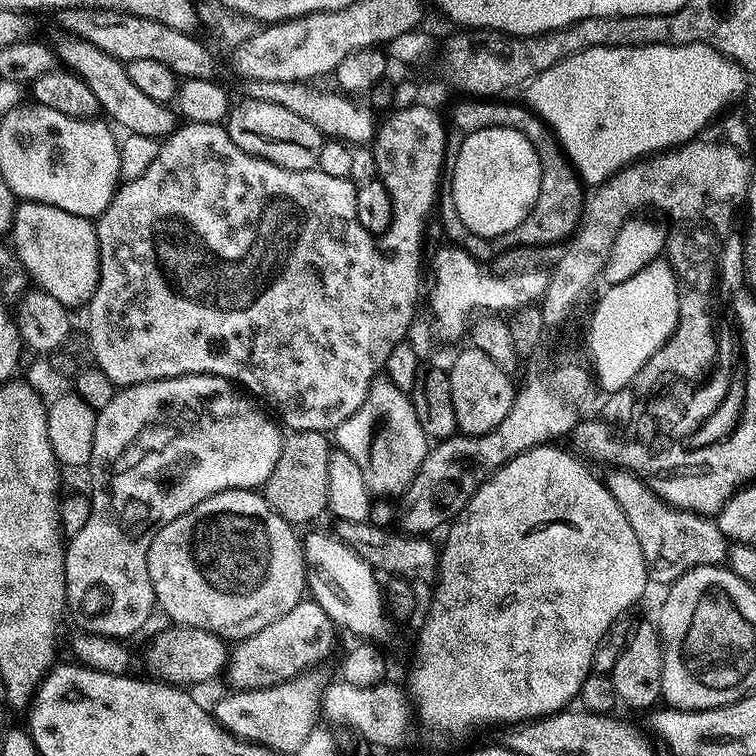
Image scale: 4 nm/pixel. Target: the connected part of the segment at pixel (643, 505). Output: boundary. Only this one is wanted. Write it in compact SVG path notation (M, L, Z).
M612 470L606 476L610 494L620 503L626 522L642 546L644 561L648 564L648 578L653 585L671 585L682 574L698 566L720 566L728 559L730 542L722 534L719 523L707 516L697 516L695 512L683 512L661 500L637 473L629 470Z

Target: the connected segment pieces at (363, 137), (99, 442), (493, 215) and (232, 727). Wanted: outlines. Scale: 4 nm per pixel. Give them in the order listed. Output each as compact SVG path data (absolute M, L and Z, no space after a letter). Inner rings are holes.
M261 80L247 81L246 92L247 99L266 100L286 106L286 110L294 110L298 118L306 118L325 137L335 138L347 142L352 146L364 146L373 139L374 120L364 108L359 108L355 104L355 99L347 95L336 92L323 92L312 82L296 80L294 82L262 82ZM340 95L340 96L339 96ZM348 99L348 100L347 100Z
M210 374L175 376L165 380L142 382L141 384L131 384L128 388L120 388L116 396L110 398L110 402L105 408L99 409L96 413L94 450L87 465L92 471L92 490L90 489L92 513L90 518L87 519L86 526L78 534L71 536L64 550L66 594L68 595L67 611L85 614L96 603L92 584L97 584L104 591L105 597L110 600L111 607L109 611L89 612L88 615L93 618L93 625L89 631L95 636L111 636L113 638L128 638L124 636L134 635L151 618L152 608L154 612L157 607L156 595L152 589L150 574L148 573L148 551L150 550L150 542L154 542L154 534L158 534L158 530L162 530L162 526L170 526L170 522L174 522L174 518L194 510L194 506L198 506L203 500L214 494L235 488L259 489L266 482L266 478L270 478L270 470L274 470L274 462L278 462L278 454L282 454L284 437L285 433L282 431L281 425L251 395L245 394L233 381L224 376L212 376Z
M507 126L483 128L477 132L467 133L461 140L464 141L461 142L460 149L456 152L456 161L453 164L451 161L450 164L450 172L452 168L452 204L456 207L456 216L461 220L460 224L465 228L474 230L474 234L482 236L496 236L512 230L526 218L531 207L534 206L535 198L538 197L538 190L540 189L540 163L538 162L538 154L534 150L534 146L521 132Z
M302 672L293 680L283 680L269 688L229 691L229 696L224 696L217 702L214 715L223 728L227 728L239 740L261 744L263 748L270 748L276 754L294 754L317 726L316 715L319 717L322 712L322 693L326 684L325 681L320 681L317 672Z

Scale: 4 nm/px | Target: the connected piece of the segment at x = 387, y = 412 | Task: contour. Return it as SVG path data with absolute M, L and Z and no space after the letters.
M387 378L373 380L362 406L358 406L358 410L354 410L354 414L350 414L350 418L346 418L342 426L334 429L334 444L339 451L350 454L350 458L358 462L362 478L366 478L366 486L373 497L402 497L430 449L430 441L418 422L418 414L414 414L411 395L394 386L394 382Z

